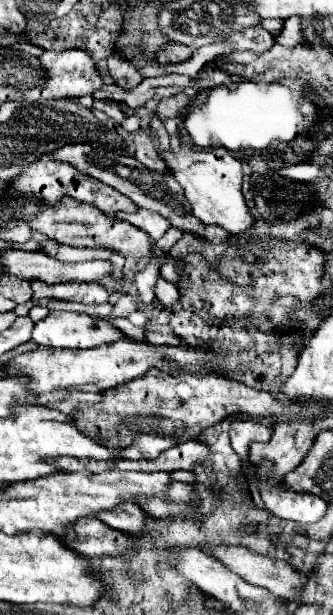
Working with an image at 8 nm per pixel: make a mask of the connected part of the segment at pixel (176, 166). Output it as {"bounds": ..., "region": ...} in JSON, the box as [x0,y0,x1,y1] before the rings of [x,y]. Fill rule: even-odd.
{"bounds":[162,141,254,235],"region":[[[174,141],[168,153],[162,153],[170,171],[184,187],[186,199],[192,205],[192,213],[206,225],[218,225],[230,235],[248,233],[254,225],[254,215],[250,213],[242,195],[242,163],[232,157],[226,149],[202,149],[202,153],[192,153],[192,147],[184,141]]]}

